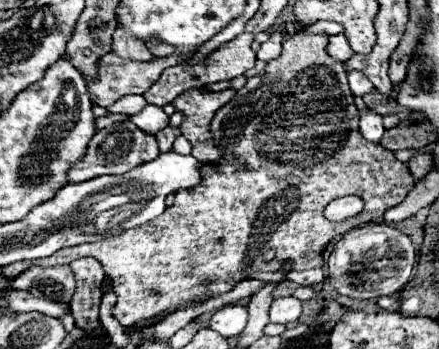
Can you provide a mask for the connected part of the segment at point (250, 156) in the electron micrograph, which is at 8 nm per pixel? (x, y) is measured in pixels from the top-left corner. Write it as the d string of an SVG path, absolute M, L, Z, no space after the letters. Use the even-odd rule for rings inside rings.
M298 32L284 38L282 56L266 64L264 78L260 82L246 82L246 86L238 90L210 122L210 132L214 144L220 144L218 150L222 152L222 158L218 162L204 162L200 166L200 184L178 190L174 204L166 208L162 216L142 224L140 228L130 228L94 244L62 248L48 258L34 260L34 264L58 266L70 264L82 256L94 256L104 266L106 276L112 278L112 292L118 296L112 316L124 328L134 328L142 322L162 318L180 308L226 294L250 274L280 270L282 260L294 262L294 268L288 274L292 282L298 282L300 286L320 284L324 280L320 256L322 248L338 234L346 234L356 226L380 218L384 210L400 204L414 188L414 180L404 162L396 160L394 154L380 144L372 144L362 138L358 130L358 110L348 88L344 66L326 54L326 44L326 34L306 36ZM328 134L346 134L348 138L316 138ZM350 194L364 200L364 210L358 218L328 222L322 216L324 206L334 198Z

